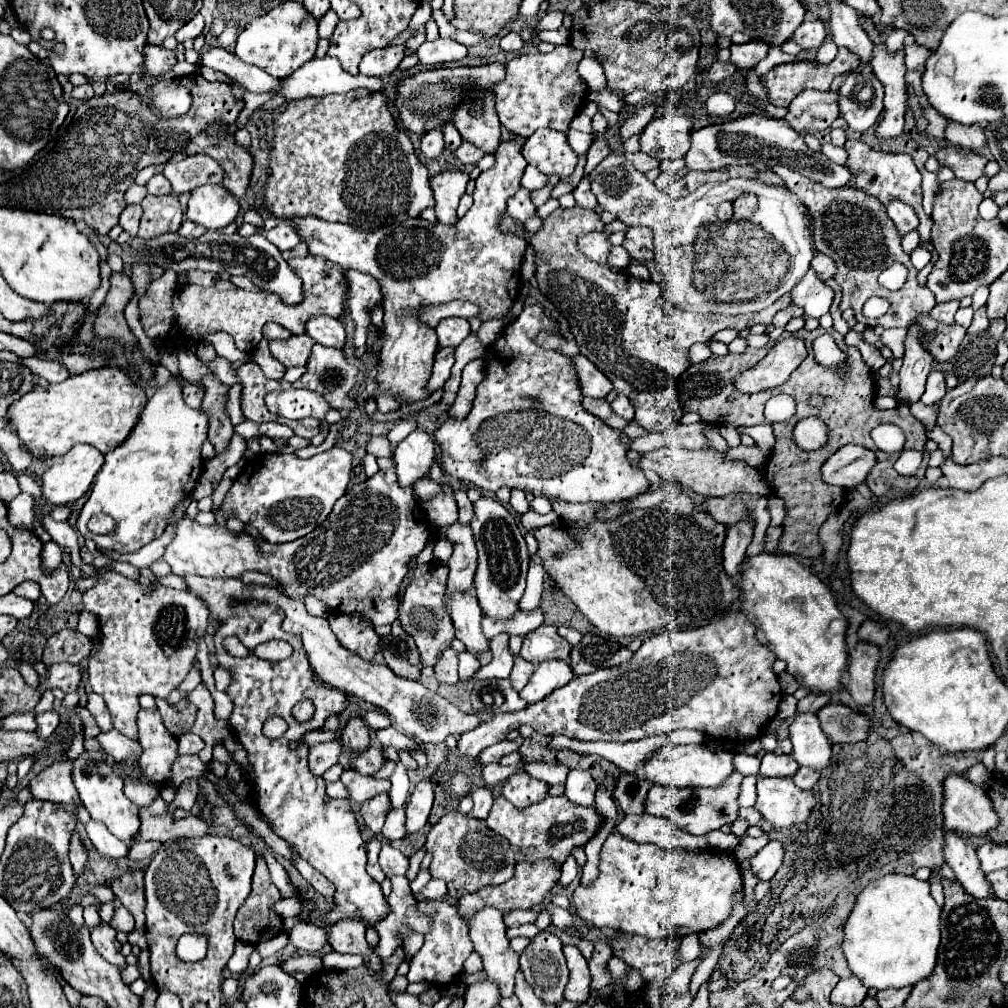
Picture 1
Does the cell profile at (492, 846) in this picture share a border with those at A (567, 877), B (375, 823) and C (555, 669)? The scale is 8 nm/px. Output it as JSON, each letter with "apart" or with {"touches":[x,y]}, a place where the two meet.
{"A":"apart","B":"apart","C":"apart"}

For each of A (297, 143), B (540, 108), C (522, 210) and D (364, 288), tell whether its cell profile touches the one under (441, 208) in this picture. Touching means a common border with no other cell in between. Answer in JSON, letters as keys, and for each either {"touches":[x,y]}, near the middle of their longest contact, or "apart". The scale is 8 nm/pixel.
{"A":{"touches":[432,192]},"B":"apart","C":"apart","D":"apart"}

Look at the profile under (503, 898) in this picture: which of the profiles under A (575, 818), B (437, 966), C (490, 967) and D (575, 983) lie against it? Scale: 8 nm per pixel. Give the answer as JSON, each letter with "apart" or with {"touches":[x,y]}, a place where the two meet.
{"A":{"touches":[540,860]},"B":{"touches":[460,914]},"C":{"touches":[485,907]},"D":"apart"}

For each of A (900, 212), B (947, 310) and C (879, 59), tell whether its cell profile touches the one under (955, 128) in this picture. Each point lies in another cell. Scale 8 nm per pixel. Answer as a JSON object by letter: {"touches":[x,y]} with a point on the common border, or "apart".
{"A":"apart","B":"apart","C":"apart"}

